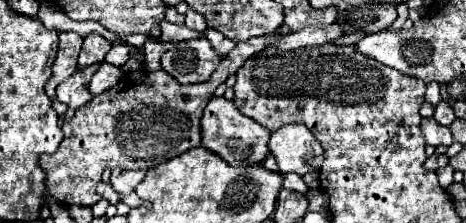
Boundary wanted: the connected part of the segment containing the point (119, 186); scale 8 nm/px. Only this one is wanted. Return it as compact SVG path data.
M113 169L111 171L111 185L119 193L121 201L127 203L129 207L139 207L143 201L139 201L135 187L143 181L147 169L137 169L137 171L125 171L125 169Z

